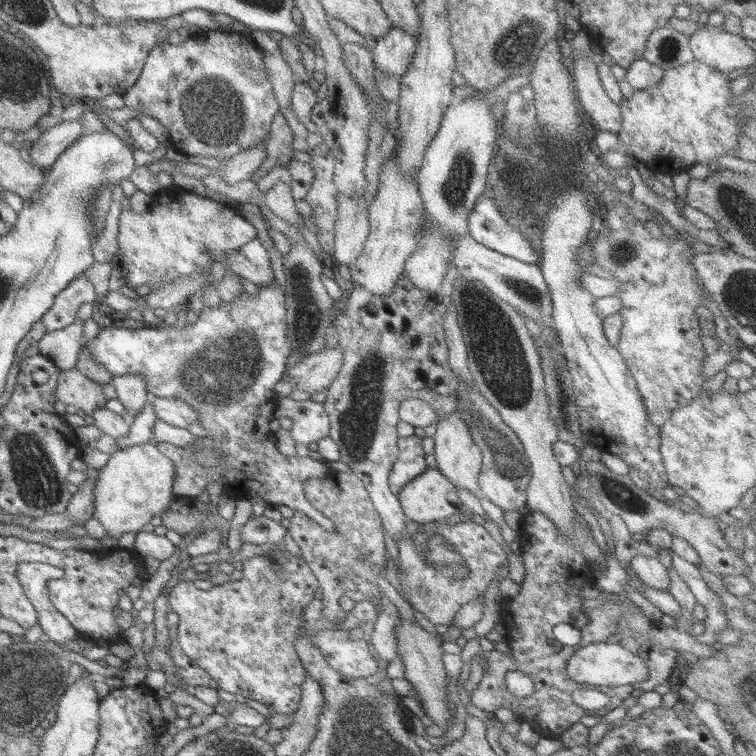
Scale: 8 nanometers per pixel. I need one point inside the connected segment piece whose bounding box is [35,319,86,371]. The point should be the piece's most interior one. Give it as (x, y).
(62, 346)

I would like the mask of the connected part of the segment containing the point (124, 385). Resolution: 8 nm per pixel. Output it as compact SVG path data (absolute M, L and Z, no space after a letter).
M111 374L110 383L115 390L114 399L117 405L123 406L124 416L137 414L147 399L150 398L147 390L145 390L143 378L139 378L139 376L133 376L133 374L113 376Z

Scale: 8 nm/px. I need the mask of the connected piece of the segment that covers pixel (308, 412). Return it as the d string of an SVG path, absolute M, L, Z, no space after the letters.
M289 396L276 397L272 416L289 418L291 428L289 434L297 444L309 445L327 437L329 421L322 403L312 399L293 400Z

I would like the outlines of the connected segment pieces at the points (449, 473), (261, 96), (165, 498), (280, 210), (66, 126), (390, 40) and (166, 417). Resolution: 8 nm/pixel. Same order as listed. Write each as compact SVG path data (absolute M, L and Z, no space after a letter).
M457 412L445 414L443 420L436 420L433 438L434 468L453 486L467 490L477 497L477 476L480 470L481 456L477 446L469 437L467 426L457 416Z
M221 29L199 31L180 44L164 42L150 49L139 78L122 99L125 107L137 109L157 120L165 128L174 151L186 156L216 159L264 142L271 120L280 113L259 50L251 42L247 44L243 35L224 33Z
M149 443L113 452L106 465L96 472L91 517L103 527L105 535L115 540L127 532L137 533L151 517L161 515L176 499L171 490L173 472L168 457Z
M277 181L271 188L264 191L262 207L267 208L273 216L277 216L277 218L285 220L287 224L299 229L303 224L303 219L297 215L293 201L289 185Z
M77 120L61 121L45 129L29 150L23 150L24 156L31 166L46 168L85 132Z
M391 28L385 35L381 38L377 38L372 42L372 48L370 50L370 55L372 56L372 62L377 70L385 73L385 75L400 76L405 73L405 69L409 67L411 63L411 57L413 57L414 45L416 40L413 36L404 32L399 28Z
M152 398L151 410L157 419L175 428L185 429L189 424L199 424L195 412L177 398Z

